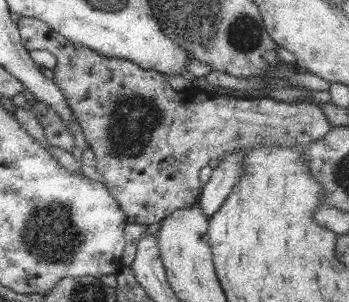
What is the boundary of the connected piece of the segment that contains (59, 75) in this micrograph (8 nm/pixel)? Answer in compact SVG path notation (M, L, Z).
M21 16L16 27L21 43L28 52L43 49L55 57L56 64L51 68L53 83L63 94L67 107L71 109L86 143L95 155L97 173L105 179L108 190L125 212L129 224L149 226L160 222L172 212L195 206L203 186L199 171L207 166L209 159L219 160L225 153L251 149L251 143L255 143L255 133L257 141L259 137L263 139L261 131L265 121L263 113L259 113L261 109L271 109L271 145L273 133L283 133L287 127L286 147L297 145L297 150L301 152L309 143L321 139L333 128L316 102L300 101L295 104L272 97L234 98L232 95L207 93L206 90L196 88L177 91L169 86L161 72L142 68L131 60L101 55L89 47L83 47L81 43L73 44L41 20Z

